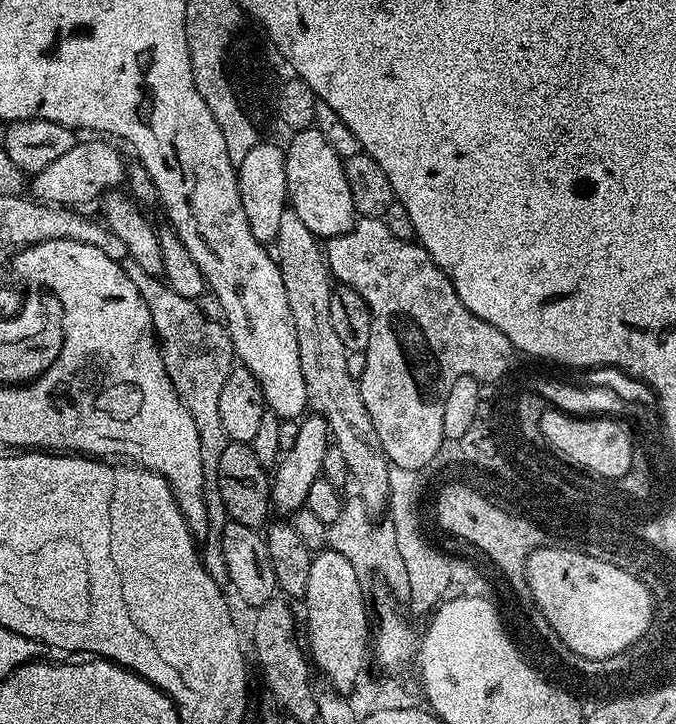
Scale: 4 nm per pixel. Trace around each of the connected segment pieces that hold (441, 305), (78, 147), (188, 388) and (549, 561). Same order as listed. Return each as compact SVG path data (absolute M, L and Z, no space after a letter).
M357 219L352 229L346 234L331 237L326 244L326 259L328 261L328 271L333 281L358 290L358 294L362 294L362 298L366 298L366 306L370 306L370 314L372 315L370 342L368 347L364 349L366 370L363 371L358 383L362 394L362 402L366 402L366 410L370 414L370 422L374 422L374 430L378 430L378 442L382 442L382 450L388 455L389 461L398 467L412 469L431 465L438 448L445 440L444 431L442 430L444 396L450 390L450 386L454 386L454 383L451 382L453 376L458 376L460 373L471 373L474 376L483 377L500 375L505 366L513 364L508 361L508 357L514 354L510 338L506 338L506 334L502 334L502 330L498 330L498 326L490 326L490 322L482 322L482 318L470 314L470 310L466 310L466 306L462 306L462 298L458 298L458 294L452 285L452 280L432 261L427 250L420 247L419 243L394 238L394 234L390 234L390 230L386 230L383 219Z
M104 138L92 139L96 140L77 139L76 144L62 154L62 158L50 162L46 170L31 177L30 192L37 201L57 206L84 206L80 204L99 201L105 192L119 189L125 183L126 163L115 148L117 145Z
M130 258L123 261L123 265L130 282L138 286L138 294L142 294L150 310L166 374L170 374L170 382L174 382L174 390L178 390L182 406L190 410L190 418L194 418L194 427L198 429L198 446L202 446L204 501L208 511L208 532L202 538L202 559L206 574L210 574L214 582L224 586L228 584L228 575L226 558L222 554L222 530L229 518L228 512L222 506L222 494L218 494L216 467L222 458L222 450L226 450L230 441L226 430L222 430L218 397L222 395L222 386L226 378L230 378L230 370L234 367L232 340L228 336L227 327L219 319L211 320L199 308L200 304L195 299L176 294L161 277L146 274L142 266L138 266L138 262Z
M536 552L536 556L532 556L532 564L528 564L526 582L537 610L545 616L558 638L584 659L600 660L620 655L649 633L653 600L647 586L633 575L616 572L616 568L608 564L596 564L596 560L588 560L588 556L572 556L572 552Z

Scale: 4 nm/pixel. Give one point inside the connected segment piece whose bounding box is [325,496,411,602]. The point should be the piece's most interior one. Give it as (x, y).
(371, 547)

